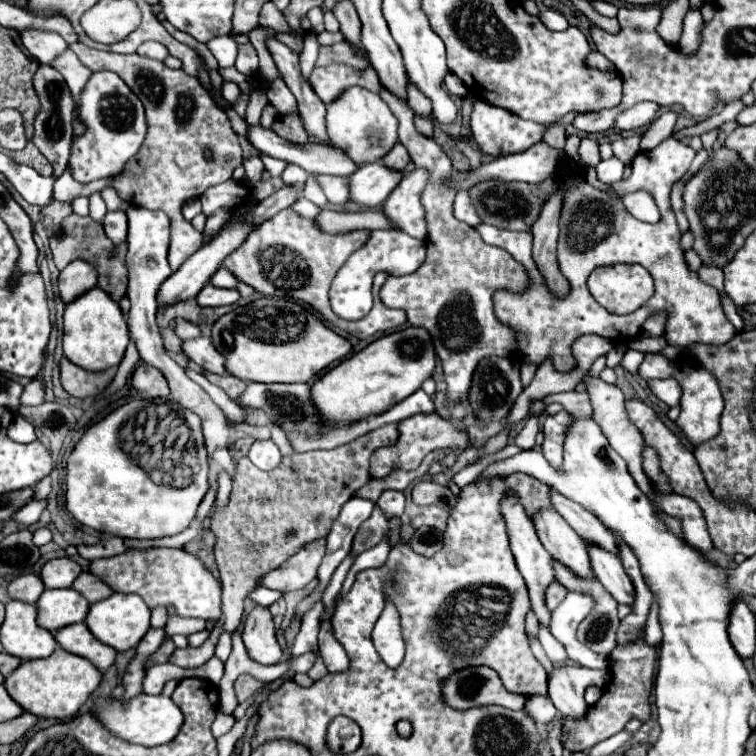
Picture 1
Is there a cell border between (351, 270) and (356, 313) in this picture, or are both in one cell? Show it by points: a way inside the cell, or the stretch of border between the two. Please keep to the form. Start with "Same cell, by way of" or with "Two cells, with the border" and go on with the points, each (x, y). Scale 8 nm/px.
Same cell, by way of (363, 288), (355, 312)

